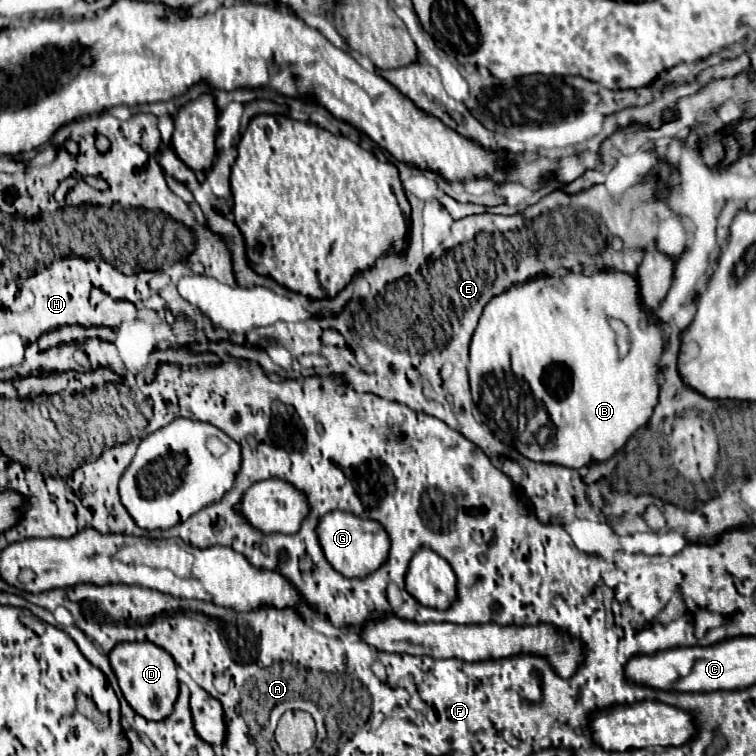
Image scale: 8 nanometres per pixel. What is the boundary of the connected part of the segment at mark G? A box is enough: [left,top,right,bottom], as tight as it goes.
[316,510,390,578]

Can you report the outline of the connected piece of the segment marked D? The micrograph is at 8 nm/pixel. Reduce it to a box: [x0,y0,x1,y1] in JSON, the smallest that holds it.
[110,642,178,720]

